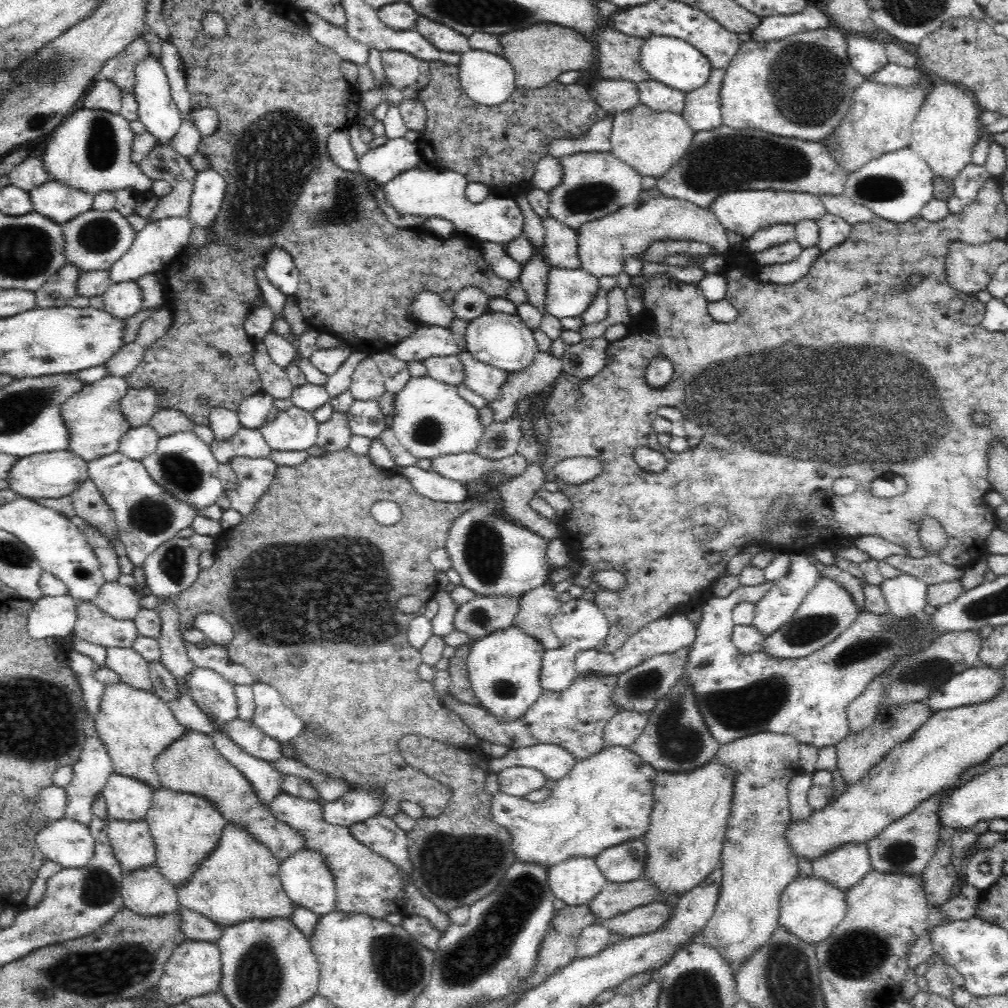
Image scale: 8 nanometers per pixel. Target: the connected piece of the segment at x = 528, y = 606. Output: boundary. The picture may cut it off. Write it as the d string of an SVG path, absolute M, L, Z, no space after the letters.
M547 577L542 586L528 590L521 596L519 611L513 622L514 626L521 628L542 644L546 651L560 646L550 622L563 603L558 600L554 583L548 580Z

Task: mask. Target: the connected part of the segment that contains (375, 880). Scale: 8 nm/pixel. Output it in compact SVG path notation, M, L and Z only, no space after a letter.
M284 793L272 802L271 812L276 820L302 834L306 839L306 849L325 856L328 868L334 875L338 911L364 913L376 919L383 919L390 913L407 916L403 908L405 903L402 875L398 873L398 869L378 853L357 842L348 828L326 823L322 819L321 804Z

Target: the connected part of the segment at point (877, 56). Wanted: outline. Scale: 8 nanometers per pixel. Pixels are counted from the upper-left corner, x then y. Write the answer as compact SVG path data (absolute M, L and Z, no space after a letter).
M846 34L845 39L851 65L864 80L874 81L873 76L889 63L885 45L870 36Z

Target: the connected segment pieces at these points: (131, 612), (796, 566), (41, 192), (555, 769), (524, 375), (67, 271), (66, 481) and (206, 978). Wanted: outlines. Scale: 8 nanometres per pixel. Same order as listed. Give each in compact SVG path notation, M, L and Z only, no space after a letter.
M105 581L93 603L116 620L134 620L141 610L141 597L142 593L136 592L133 587L122 586L117 581Z
M796 553L791 555L788 568L786 577L776 581L764 596L756 600L752 625L759 628L759 631L766 636L776 632L778 628L784 626L793 617L797 608L802 604L804 597L821 578L816 566L808 559L808 554Z
M48 180L30 190L33 210L58 224L92 210L93 195L57 180Z
M534 744L524 748L509 749L504 756L494 758L489 773L498 775L505 768L522 766L540 770L552 784L560 781L576 762L576 757L557 744Z
M538 351L530 367L512 372L502 385L496 400L489 405L493 420L505 423L514 416L520 401L538 395L564 373L562 359L549 352Z
M67 262L35 291L37 308L63 308L77 296L77 278L81 271L75 264Z
M69 448L54 452L36 453L19 458L10 469L8 475L9 488L20 497L36 500L36 498L62 498L72 494L82 481L88 479L87 462L76 456Z
M186 940L179 944L165 964L165 972L159 980L159 996L167 1006L185 1002L188 999L219 991L222 978L221 952L217 943Z

